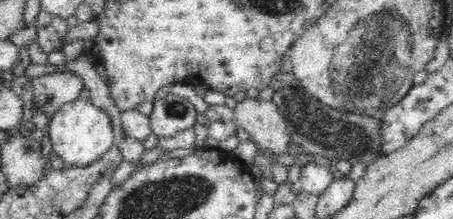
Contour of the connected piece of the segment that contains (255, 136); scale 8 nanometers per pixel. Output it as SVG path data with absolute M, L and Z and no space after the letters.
M244 95L231 102L234 109L233 120L237 127L241 127L248 132L252 141L260 147L267 149L274 155L284 155L287 153L287 145L290 141L286 128L284 115L279 111L276 102L268 99L250 99Z

